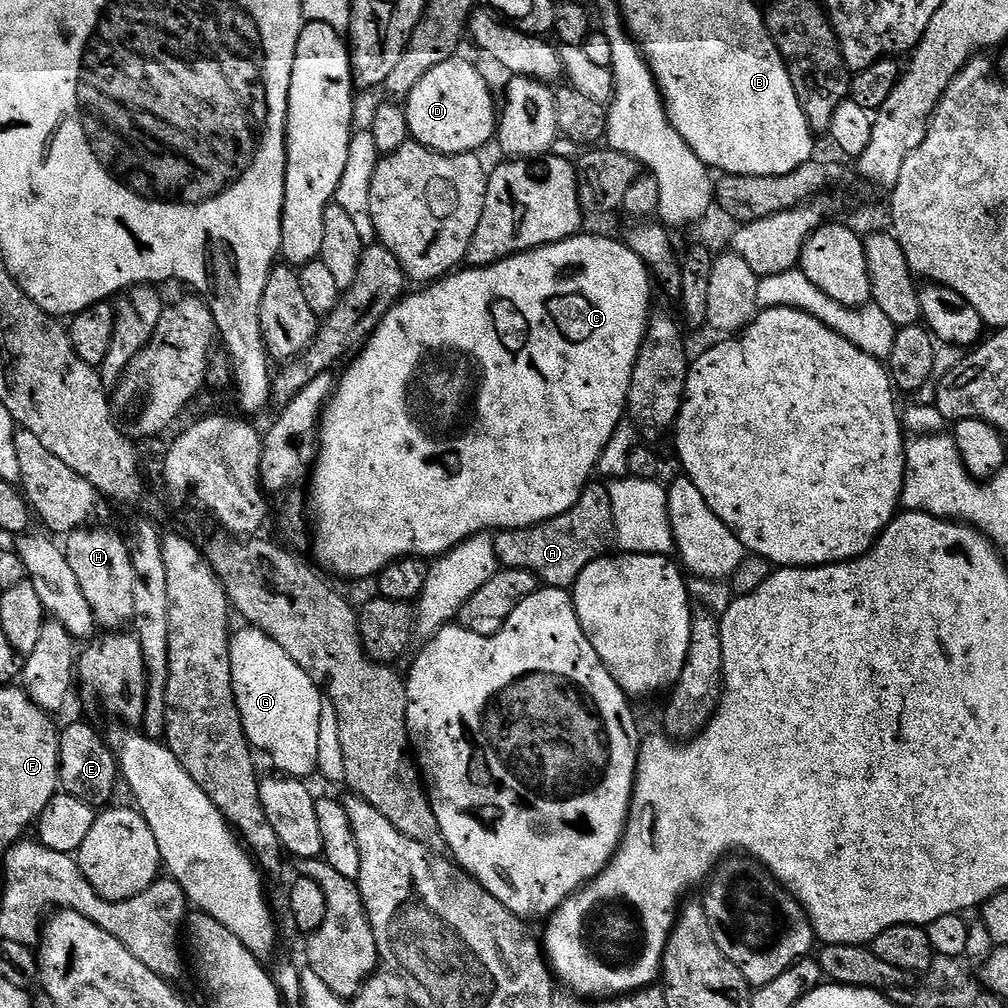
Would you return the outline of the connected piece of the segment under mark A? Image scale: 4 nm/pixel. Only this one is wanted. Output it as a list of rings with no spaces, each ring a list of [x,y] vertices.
[[[589,483],[578,502],[566,514],[533,528],[519,528],[497,532],[494,536],[496,563],[500,568],[526,570],[536,575],[541,585],[549,588],[571,589],[578,574],[613,551],[616,544],[614,510],[610,506],[610,494],[602,483]]]

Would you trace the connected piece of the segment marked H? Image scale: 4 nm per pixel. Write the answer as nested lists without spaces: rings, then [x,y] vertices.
[[[85,526],[67,537],[68,544],[63,545],[66,562],[70,562],[70,570],[74,570],[78,578],[78,586],[82,586],[82,594],[86,602],[90,602],[90,610],[94,610],[97,625],[104,630],[124,630],[132,623],[134,614],[134,566],[129,545],[116,532],[107,532],[97,526]]]

